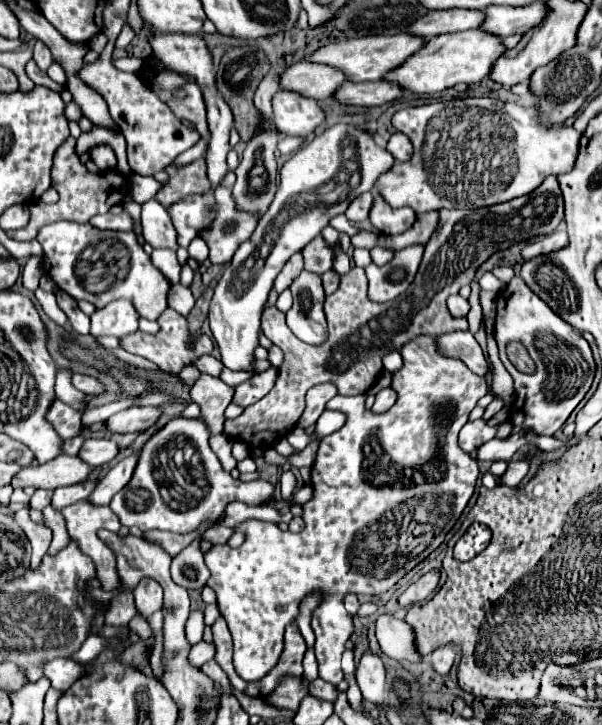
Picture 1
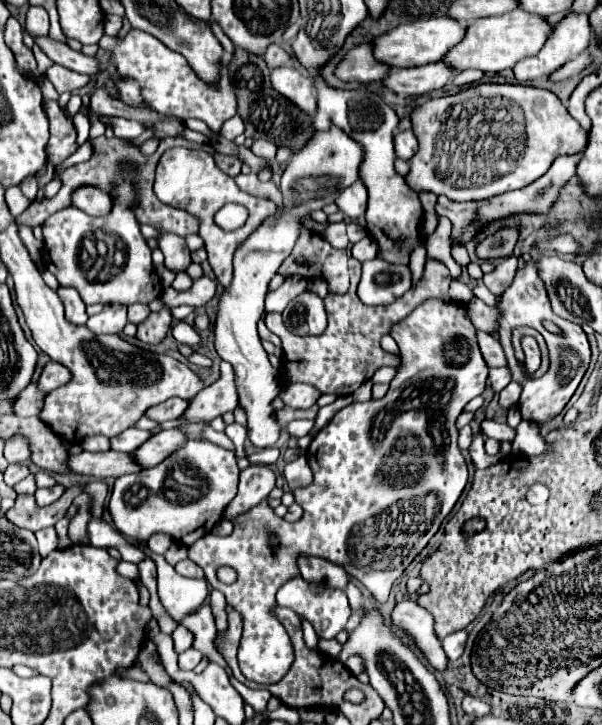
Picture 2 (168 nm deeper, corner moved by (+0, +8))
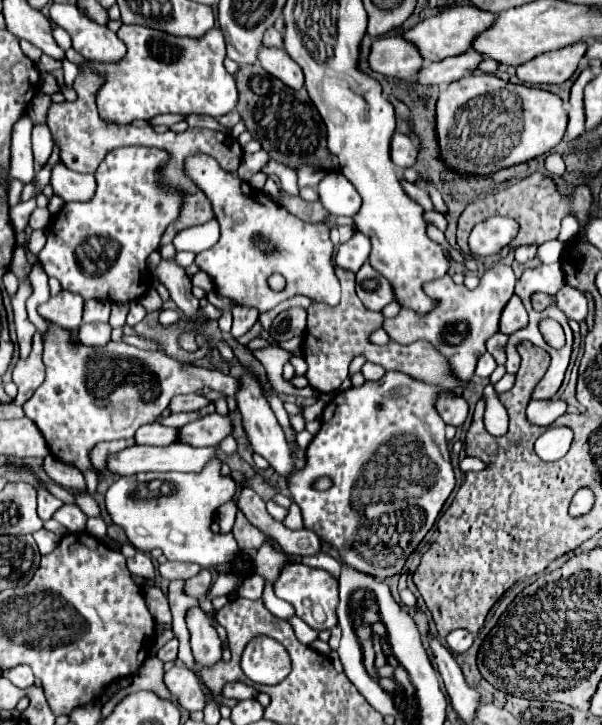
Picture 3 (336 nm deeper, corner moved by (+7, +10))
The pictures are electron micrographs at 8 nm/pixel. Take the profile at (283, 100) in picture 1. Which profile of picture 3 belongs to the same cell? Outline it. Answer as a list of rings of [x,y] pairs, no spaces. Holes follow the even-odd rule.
[[[262,46],[258,52],[258,60],[262,68],[266,68],[272,76],[278,76],[284,84],[290,84],[290,88],[304,86],[304,76],[302,76],[300,66],[288,56],[286,50]]]

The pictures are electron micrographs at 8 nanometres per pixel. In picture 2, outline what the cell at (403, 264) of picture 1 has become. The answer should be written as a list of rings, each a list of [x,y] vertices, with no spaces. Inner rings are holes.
[[[381,258],[363,262],[363,276],[359,282],[359,298],[363,304],[377,306],[397,300],[411,288],[409,266],[391,266]]]

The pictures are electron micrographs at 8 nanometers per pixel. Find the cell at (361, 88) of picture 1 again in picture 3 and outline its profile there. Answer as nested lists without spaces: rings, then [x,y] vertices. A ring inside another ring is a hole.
[[[470,48],[460,56],[446,58],[442,62],[434,62],[434,64],[426,64],[422,68],[422,72],[418,74],[416,82],[420,82],[420,84],[450,84],[454,80],[474,74],[482,60],[484,60],[482,54],[476,52],[474,48]]]

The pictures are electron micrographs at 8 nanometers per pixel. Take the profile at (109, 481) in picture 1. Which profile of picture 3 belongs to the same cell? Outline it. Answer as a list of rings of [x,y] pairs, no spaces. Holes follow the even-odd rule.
[[[218,412],[206,414],[204,418],[198,418],[190,424],[186,424],[182,432],[182,440],[186,444],[198,444],[198,446],[218,446],[226,436],[230,436],[234,430],[230,414],[220,416]]]

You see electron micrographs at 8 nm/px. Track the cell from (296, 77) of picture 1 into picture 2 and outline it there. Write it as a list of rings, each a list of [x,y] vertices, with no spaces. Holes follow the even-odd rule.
[[[361,44],[349,50],[335,68],[335,76],[343,82],[379,82],[387,74],[387,66],[377,62],[369,50],[369,44]]]

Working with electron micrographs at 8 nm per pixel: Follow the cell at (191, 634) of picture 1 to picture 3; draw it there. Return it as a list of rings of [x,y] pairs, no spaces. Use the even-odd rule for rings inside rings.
[[[172,638],[168,644],[164,644],[158,654],[156,654],[162,662],[174,662],[178,656],[178,638]]]

